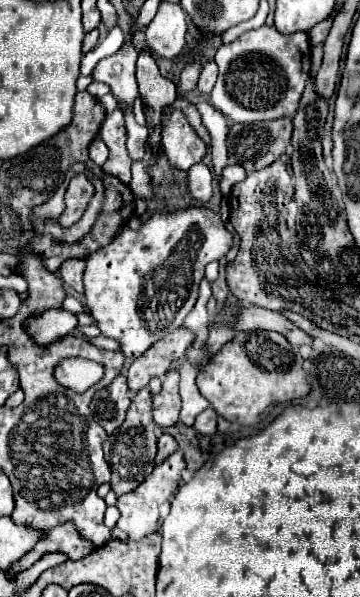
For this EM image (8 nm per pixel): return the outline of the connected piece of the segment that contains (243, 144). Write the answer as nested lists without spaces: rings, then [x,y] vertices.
[[[280,117],[276,121],[260,121],[260,123],[234,123],[228,133],[228,163],[238,163],[246,169],[246,173],[258,171],[274,163],[290,145],[292,137],[292,119]]]

